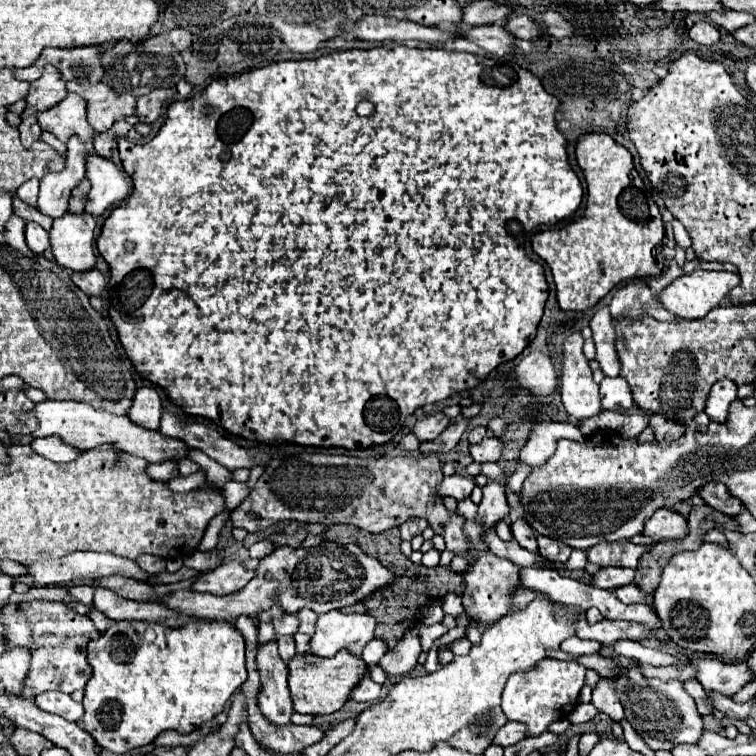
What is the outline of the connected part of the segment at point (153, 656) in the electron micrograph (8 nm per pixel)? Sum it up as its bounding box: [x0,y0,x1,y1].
[82,619,248,753]

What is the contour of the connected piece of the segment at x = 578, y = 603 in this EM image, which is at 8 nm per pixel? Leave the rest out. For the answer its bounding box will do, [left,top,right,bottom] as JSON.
[520,567,660,629]

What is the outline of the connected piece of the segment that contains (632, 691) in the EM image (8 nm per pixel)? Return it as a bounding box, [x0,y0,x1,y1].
[616,661,702,751]

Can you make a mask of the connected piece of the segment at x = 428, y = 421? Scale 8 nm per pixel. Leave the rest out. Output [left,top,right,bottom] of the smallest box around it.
[414,413,450,441]

